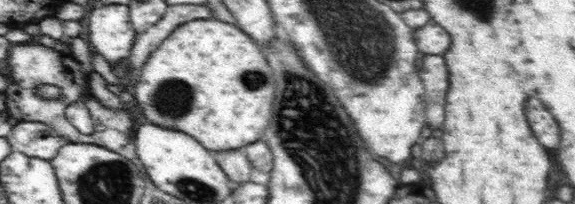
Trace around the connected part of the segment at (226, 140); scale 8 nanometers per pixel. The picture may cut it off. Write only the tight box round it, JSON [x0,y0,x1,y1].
[132,20,275,150]

